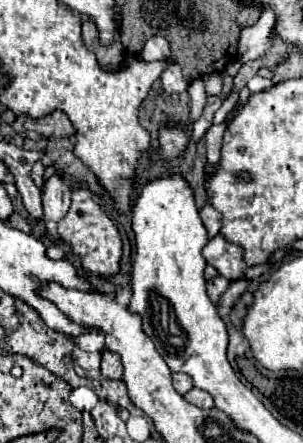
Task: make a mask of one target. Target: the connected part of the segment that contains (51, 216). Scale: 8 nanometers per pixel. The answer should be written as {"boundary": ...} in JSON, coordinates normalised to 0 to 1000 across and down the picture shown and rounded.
{"boundary":[[[172,397],[145,415],[139,465],[152,501],[198,501],[218,488],[231,470],[231,420],[211,415],[198,397]]]}

